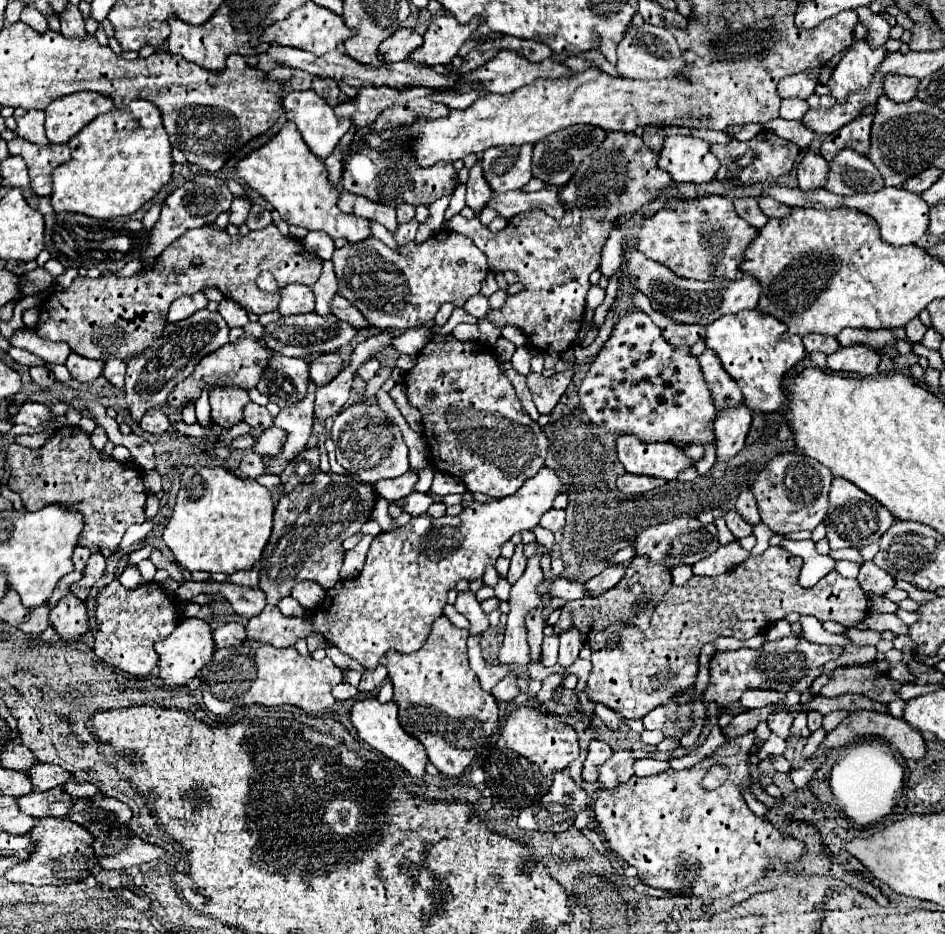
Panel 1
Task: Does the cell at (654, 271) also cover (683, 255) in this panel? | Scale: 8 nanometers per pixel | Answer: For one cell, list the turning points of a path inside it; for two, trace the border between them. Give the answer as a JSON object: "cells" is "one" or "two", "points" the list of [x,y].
{"cells":"two","points":[[635,248],[649,259],[663,263],[665,267],[674,271],[679,277],[704,281],[721,276],[732,280]]}

